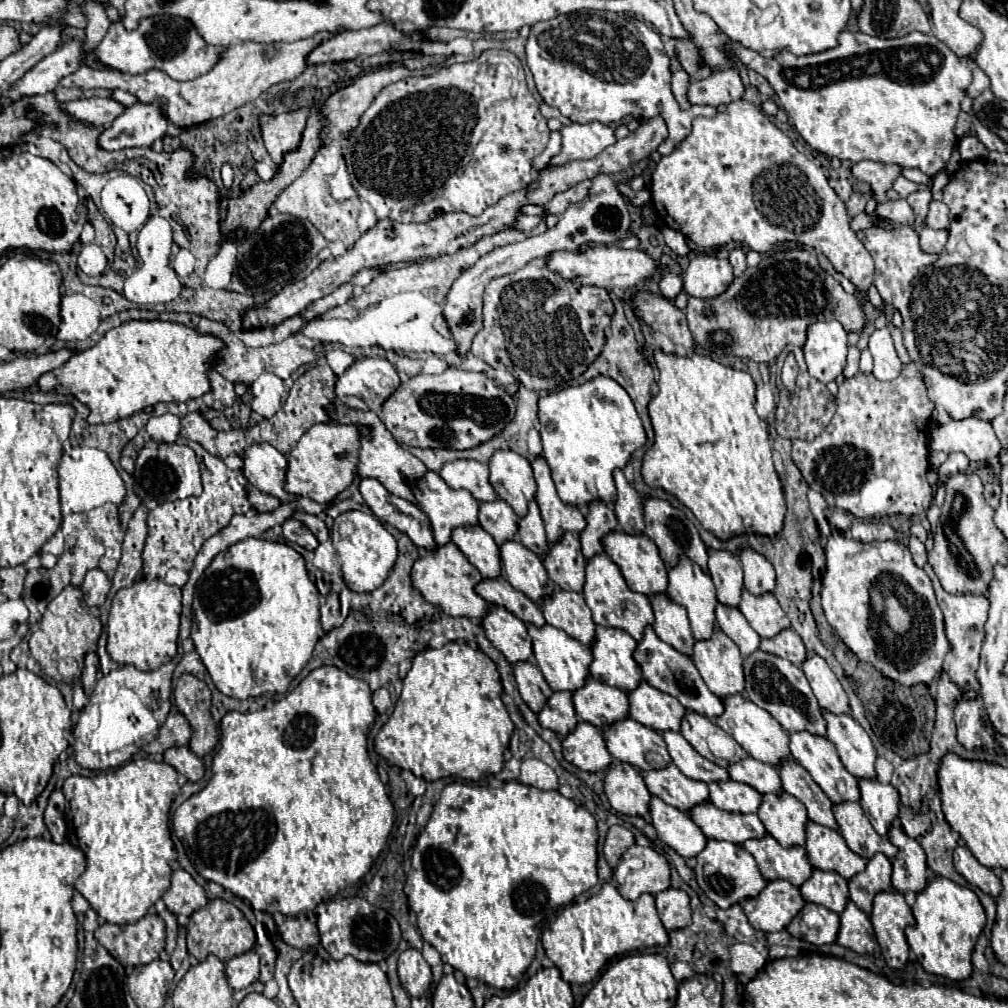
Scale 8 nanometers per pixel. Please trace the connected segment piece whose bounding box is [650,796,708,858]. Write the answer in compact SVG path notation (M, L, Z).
M652 796L650 814L658 838L674 848L682 858L694 858L706 848L706 836L688 814L668 806L658 796Z

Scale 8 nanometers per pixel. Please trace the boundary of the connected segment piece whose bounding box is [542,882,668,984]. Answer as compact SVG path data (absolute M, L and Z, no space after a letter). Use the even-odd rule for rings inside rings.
M610 882L586 902L564 906L558 918L542 934L546 956L556 964L568 984L588 984L600 974L608 960L646 946L664 944L668 944L668 932L658 918L654 896L642 894L638 900L630 902L624 900Z

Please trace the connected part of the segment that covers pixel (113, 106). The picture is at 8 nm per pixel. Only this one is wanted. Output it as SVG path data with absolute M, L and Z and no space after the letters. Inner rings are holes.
M82 98L68 104L62 104L64 110L68 110L76 120L94 124L94 126L110 126L124 110L126 106L116 102L114 98Z

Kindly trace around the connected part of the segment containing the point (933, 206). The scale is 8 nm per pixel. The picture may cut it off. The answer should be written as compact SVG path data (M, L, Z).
M932 200L930 202L930 212L926 216L926 226L948 228L948 206L942 200Z

